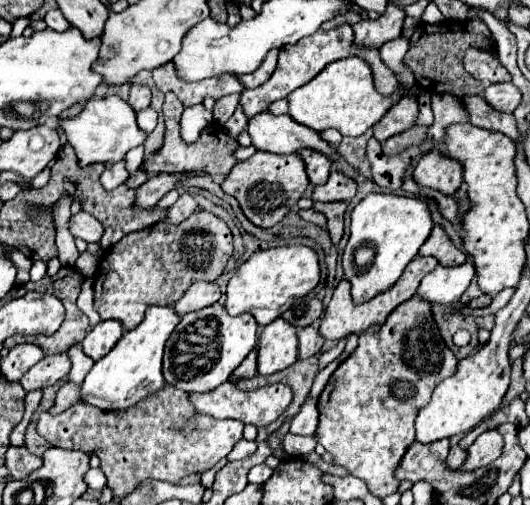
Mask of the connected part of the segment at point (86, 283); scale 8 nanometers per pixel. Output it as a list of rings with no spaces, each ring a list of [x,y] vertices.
[[[83,280],[83,286],[81,286],[81,294],[77,298],[77,306],[89,316],[89,324],[95,326],[101,318],[97,314],[97,310],[93,308],[93,282],[91,280]]]

